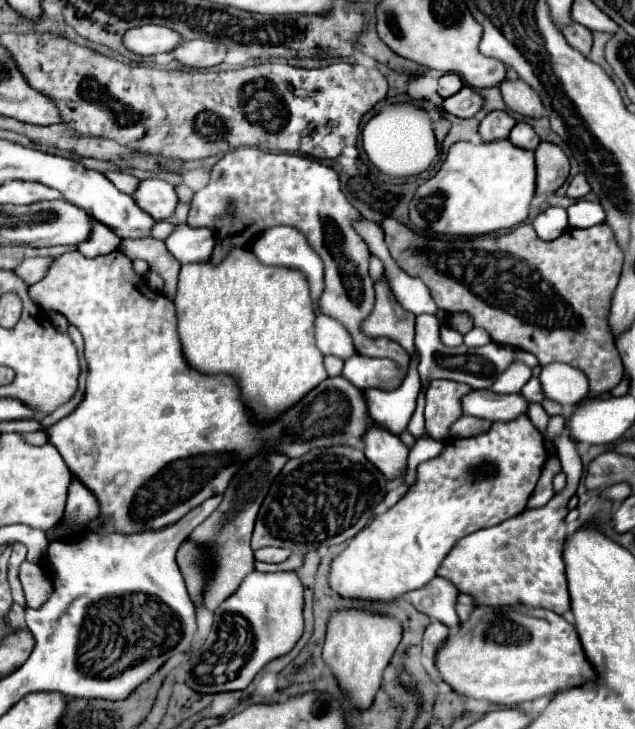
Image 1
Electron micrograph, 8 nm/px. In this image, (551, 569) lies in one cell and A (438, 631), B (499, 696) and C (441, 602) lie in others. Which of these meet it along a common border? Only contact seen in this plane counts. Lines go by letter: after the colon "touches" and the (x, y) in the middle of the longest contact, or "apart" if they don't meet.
A: apart
B: touches (520, 603)
C: touches (450, 581)

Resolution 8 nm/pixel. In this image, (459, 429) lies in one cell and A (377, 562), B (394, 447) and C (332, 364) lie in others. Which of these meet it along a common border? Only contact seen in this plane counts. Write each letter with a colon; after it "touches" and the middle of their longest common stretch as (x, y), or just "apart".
A: touches (467, 437)
B: apart
C: apart

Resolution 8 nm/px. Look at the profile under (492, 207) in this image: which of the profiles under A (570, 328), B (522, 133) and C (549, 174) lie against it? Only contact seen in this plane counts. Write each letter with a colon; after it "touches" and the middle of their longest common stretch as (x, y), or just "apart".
A: touches (426, 231)
B: touches (518, 145)
C: touches (536, 172)

